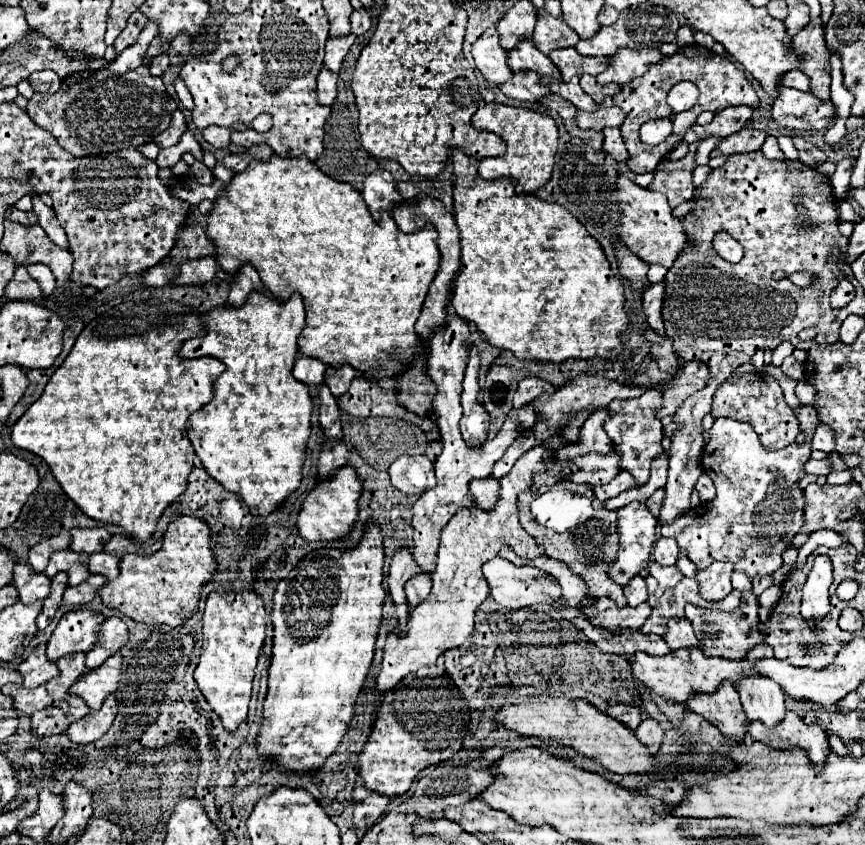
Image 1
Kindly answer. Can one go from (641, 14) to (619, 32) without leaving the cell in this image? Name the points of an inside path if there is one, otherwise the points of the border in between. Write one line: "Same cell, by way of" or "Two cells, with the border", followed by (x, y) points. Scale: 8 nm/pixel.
Same cell, by way of (620, 24)

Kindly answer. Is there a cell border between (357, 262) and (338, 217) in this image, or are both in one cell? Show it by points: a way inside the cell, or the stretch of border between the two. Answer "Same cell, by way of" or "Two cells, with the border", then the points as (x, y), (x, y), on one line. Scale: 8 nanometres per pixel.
Same cell, by way of (347, 246)

